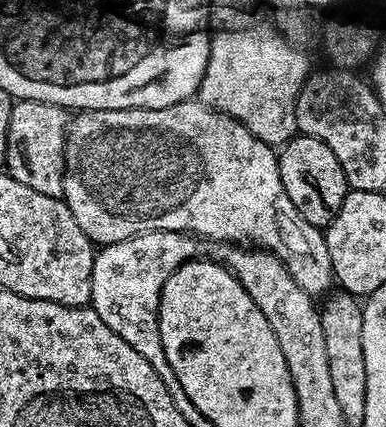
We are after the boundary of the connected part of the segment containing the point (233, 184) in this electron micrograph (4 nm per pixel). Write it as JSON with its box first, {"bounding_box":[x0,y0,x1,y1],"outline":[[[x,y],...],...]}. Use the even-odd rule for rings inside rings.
{"bounding_box":[63,100,335,296],"outline":[[[200,100],[180,102],[167,108],[131,108],[130,110],[83,110],[74,113],[69,120],[69,129],[65,132],[65,175],[63,176],[63,201],[71,208],[71,216],[75,216],[75,224],[83,228],[89,241],[98,247],[110,246],[112,242],[122,242],[136,234],[152,230],[170,230],[185,232],[202,239],[209,238],[210,243],[228,242],[230,244],[248,244],[253,248],[270,251],[285,267],[297,284],[308,294],[325,296],[330,293],[335,279],[331,268],[331,255],[327,252],[325,236],[320,226],[312,226],[291,204],[291,196],[283,188],[283,180],[279,176],[278,151],[263,140],[259,140],[239,120],[221,114],[205,106]]]}

